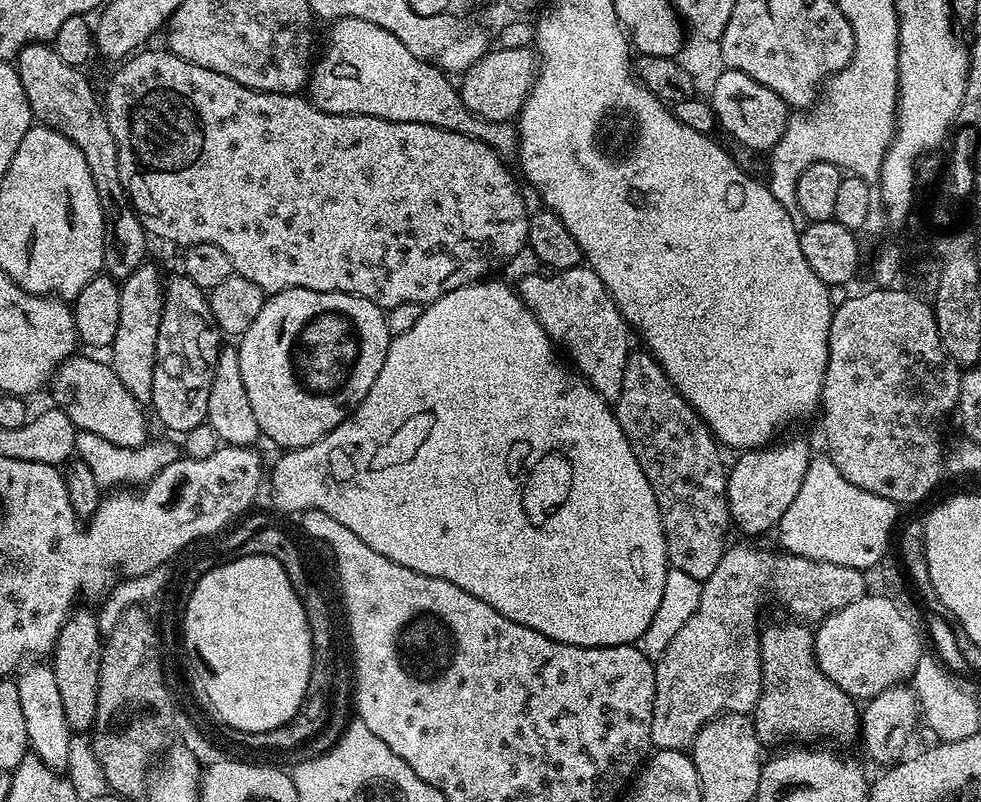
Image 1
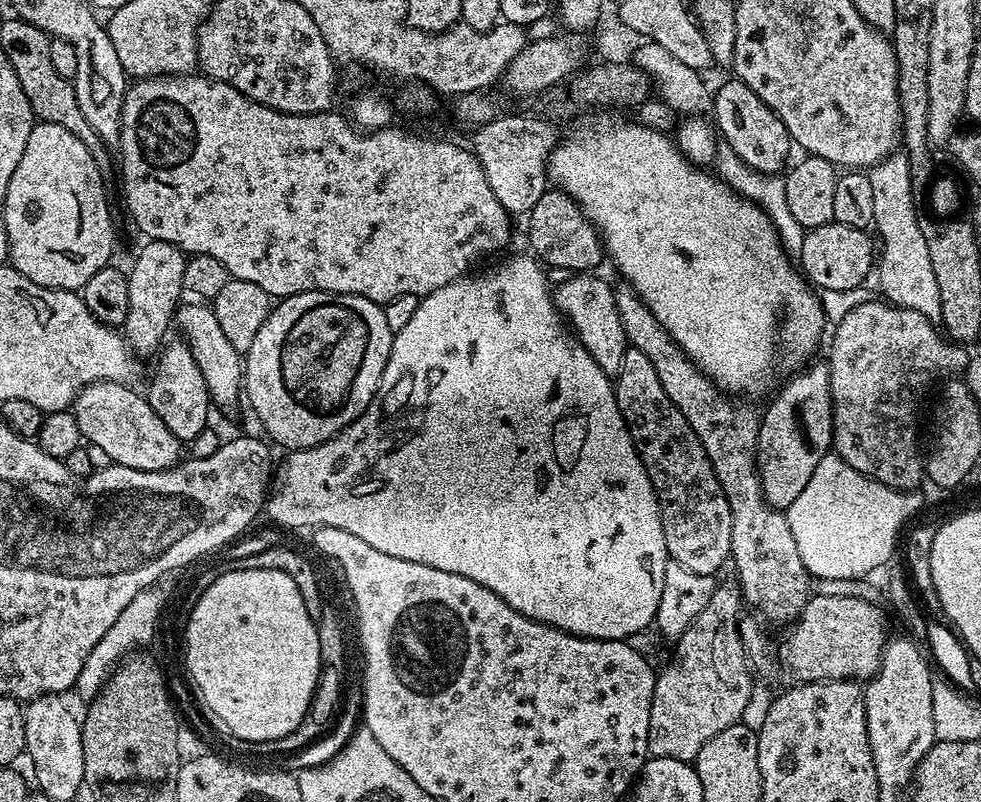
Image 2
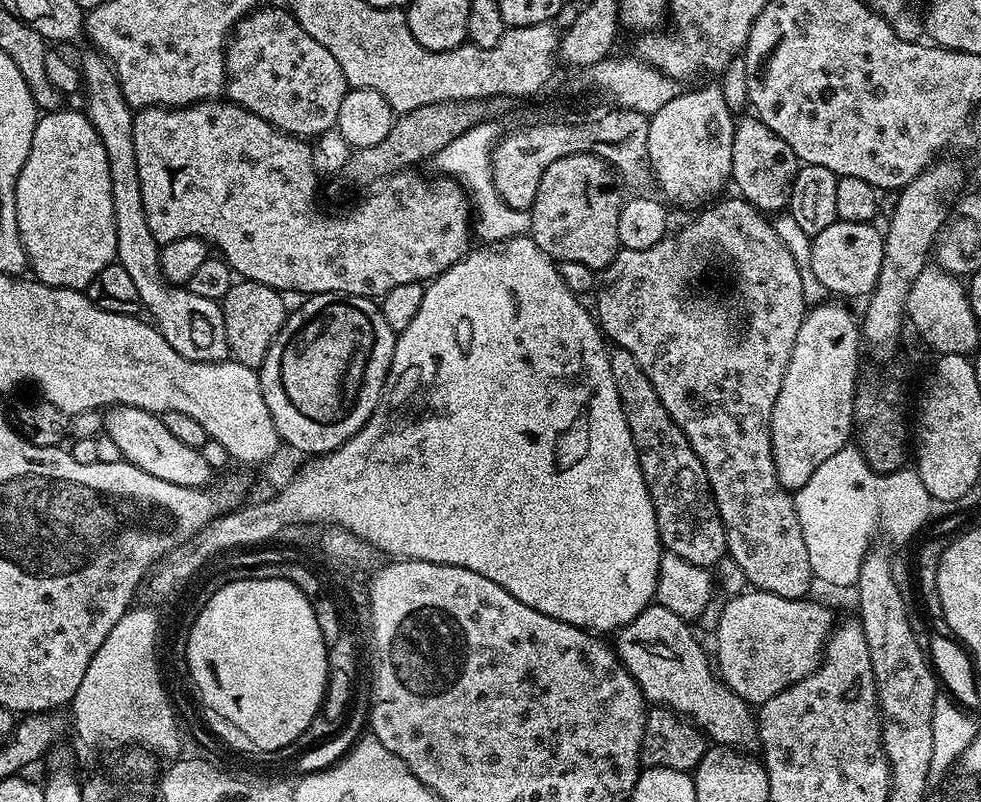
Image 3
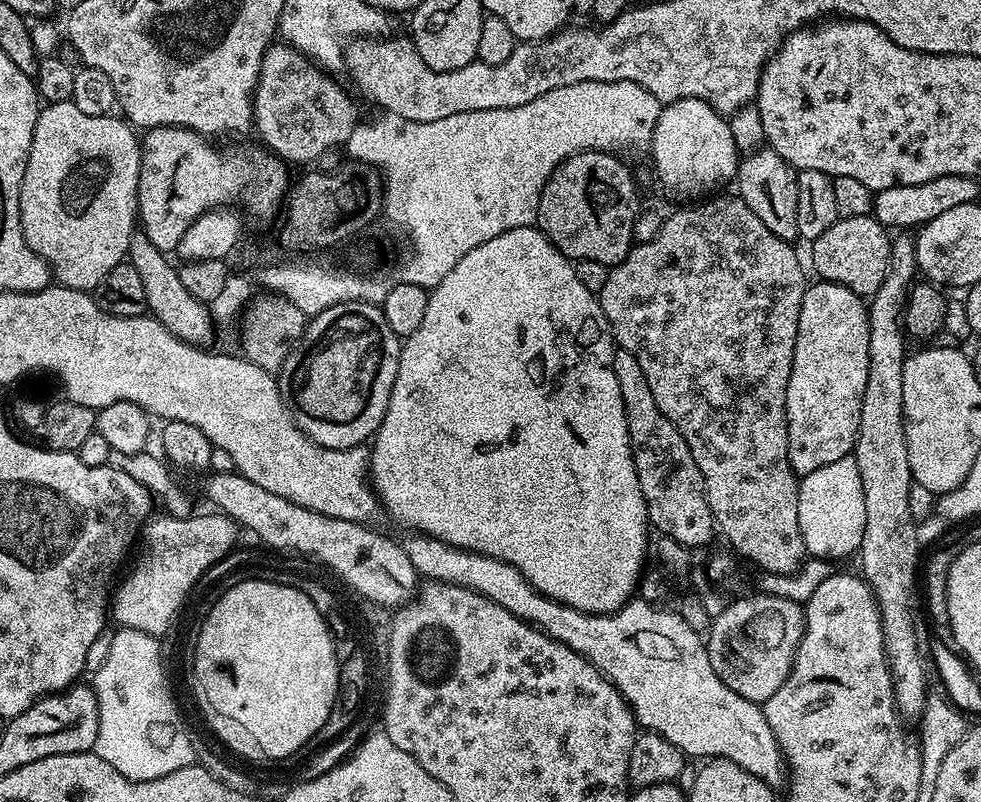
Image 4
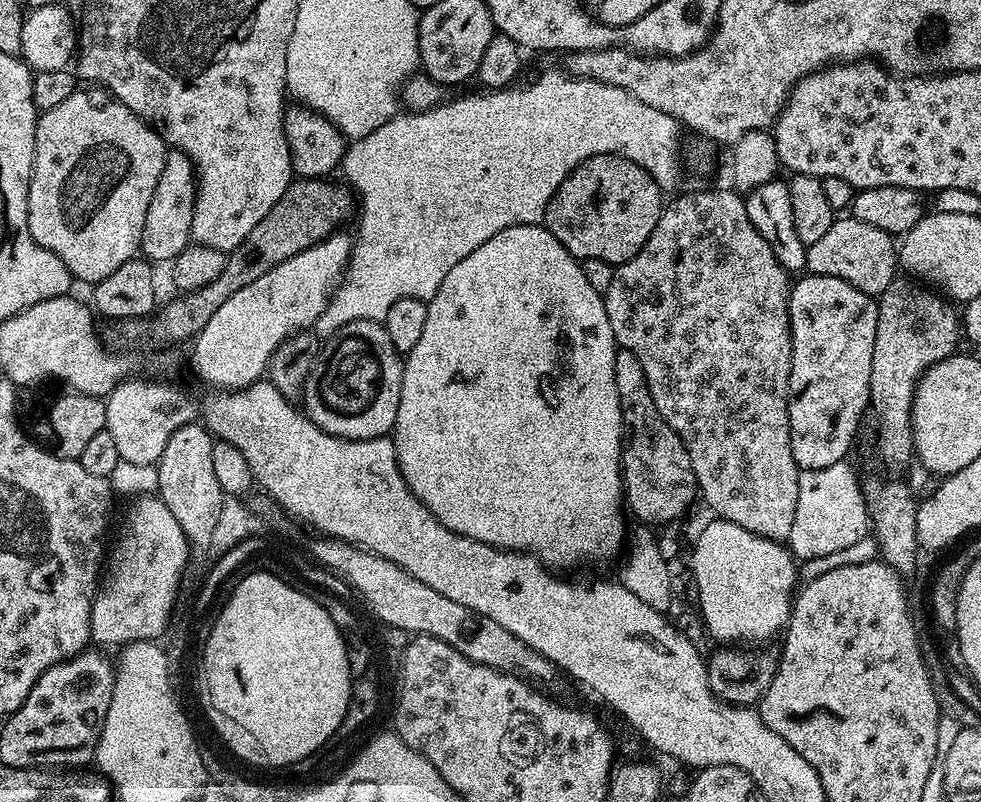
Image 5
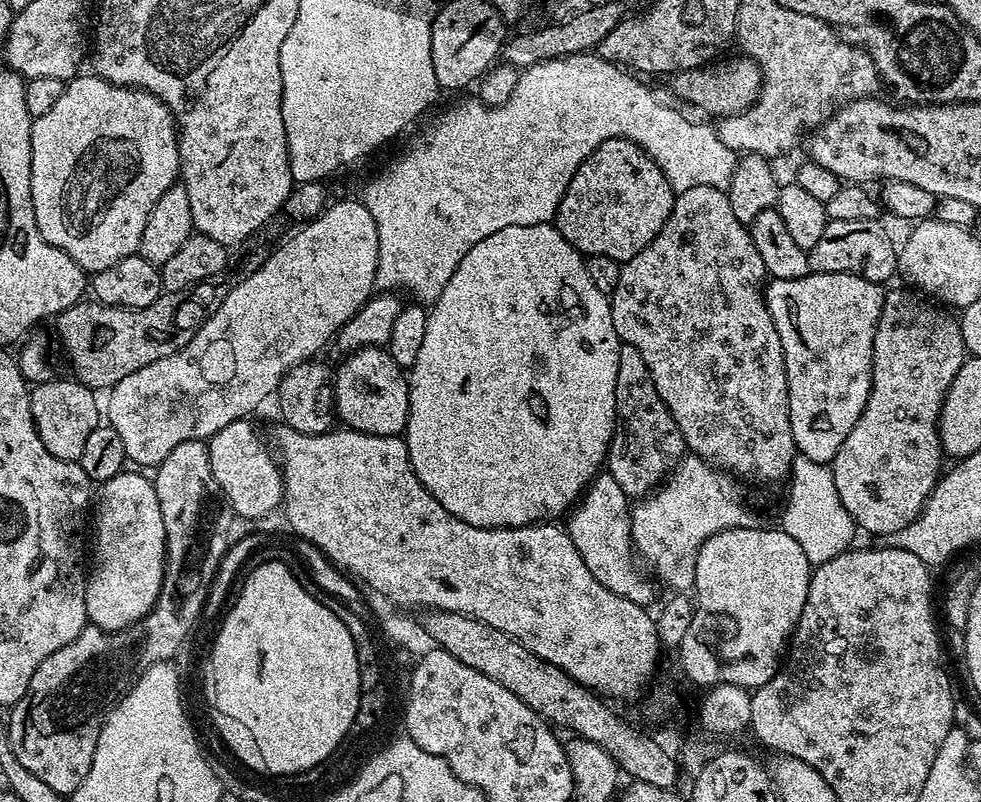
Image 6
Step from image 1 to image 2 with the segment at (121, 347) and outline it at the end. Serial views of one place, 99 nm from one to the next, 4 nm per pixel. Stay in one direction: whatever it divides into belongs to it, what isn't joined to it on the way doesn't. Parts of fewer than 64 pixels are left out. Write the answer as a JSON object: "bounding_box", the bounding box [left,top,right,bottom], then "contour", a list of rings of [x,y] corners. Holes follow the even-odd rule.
{"bounding_box":[122,240,188,357],"contour":[[[148,240],[140,248],[132,268],[127,269],[130,286],[130,310],[122,325],[122,335],[137,357],[148,356],[165,343],[164,335],[174,324],[174,317],[182,297],[185,295],[184,275],[188,256],[170,242]]]}

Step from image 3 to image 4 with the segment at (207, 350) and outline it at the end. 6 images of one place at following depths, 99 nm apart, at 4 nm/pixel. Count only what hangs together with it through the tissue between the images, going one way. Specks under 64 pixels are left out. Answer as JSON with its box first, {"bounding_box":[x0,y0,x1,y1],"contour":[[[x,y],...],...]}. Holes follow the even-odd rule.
{"bounding_box":[126,230,214,346],"contour":[[[138,230],[132,235],[126,260],[134,266],[134,270],[138,270],[138,278],[142,278],[142,290],[146,290],[148,312],[182,342],[197,346],[211,345],[208,343],[212,340],[214,321],[209,312],[209,305],[203,304],[198,298],[194,298],[194,294],[186,291],[186,286],[182,286],[177,265],[168,261],[171,259],[160,252],[158,246],[150,242],[150,238],[146,238],[144,231]]]}

